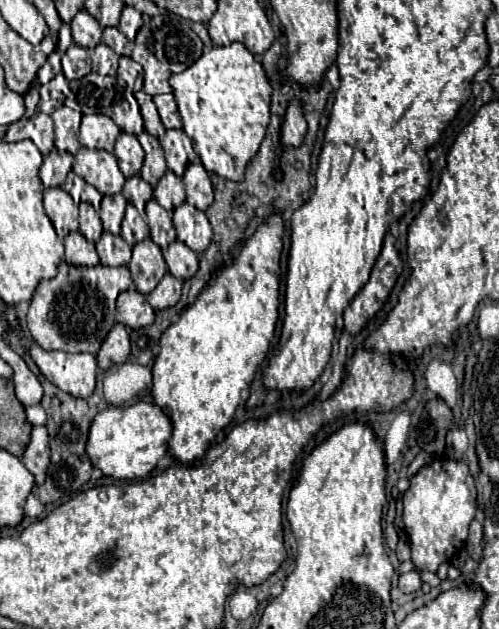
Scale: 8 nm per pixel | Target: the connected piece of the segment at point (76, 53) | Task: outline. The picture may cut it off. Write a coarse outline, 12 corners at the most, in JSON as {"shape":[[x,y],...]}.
{"shape":[[69,46],[61,58],[67,80],[91,72],[91,58],[83,46]]}

